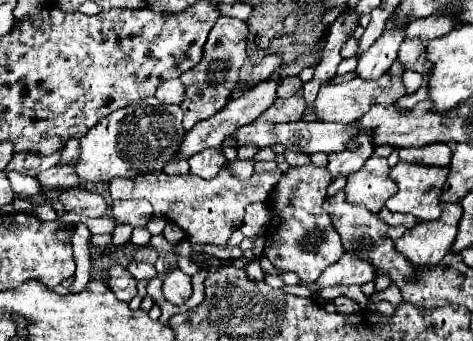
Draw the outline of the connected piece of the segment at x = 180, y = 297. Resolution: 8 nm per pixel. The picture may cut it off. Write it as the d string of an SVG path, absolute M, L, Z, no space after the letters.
M173 269L163 281L163 295L173 305L185 305L191 297L191 277L179 269Z

